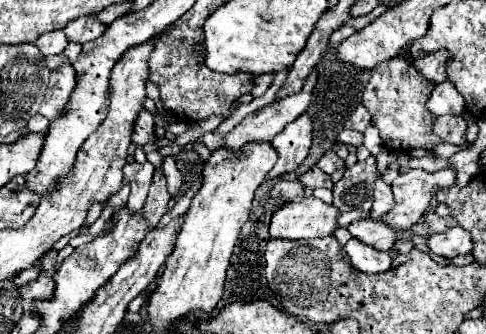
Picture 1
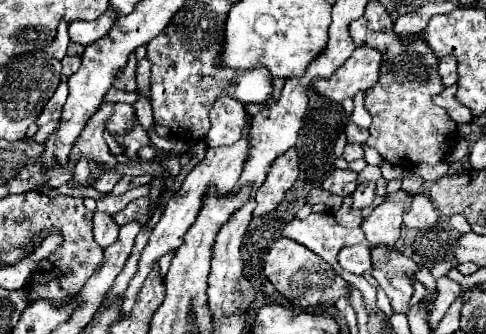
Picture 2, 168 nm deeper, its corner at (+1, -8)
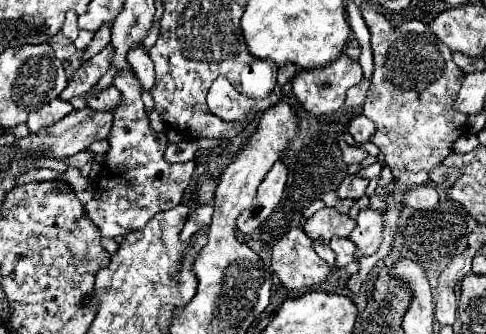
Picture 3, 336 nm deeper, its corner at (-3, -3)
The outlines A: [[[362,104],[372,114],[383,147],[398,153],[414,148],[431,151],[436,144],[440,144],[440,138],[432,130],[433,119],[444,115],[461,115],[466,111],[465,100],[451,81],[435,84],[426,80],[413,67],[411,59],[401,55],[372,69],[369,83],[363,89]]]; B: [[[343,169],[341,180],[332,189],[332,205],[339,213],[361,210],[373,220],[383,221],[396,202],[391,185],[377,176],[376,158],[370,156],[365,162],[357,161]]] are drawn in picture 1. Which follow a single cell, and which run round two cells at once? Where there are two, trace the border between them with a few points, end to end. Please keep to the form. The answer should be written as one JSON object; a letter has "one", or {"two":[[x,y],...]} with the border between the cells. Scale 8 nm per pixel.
{"A":{"two":[[435,84],[426,100],[426,107],[436,116]]},"B":{"two":[[380,177],[375,181],[372,189],[370,213]]}}

